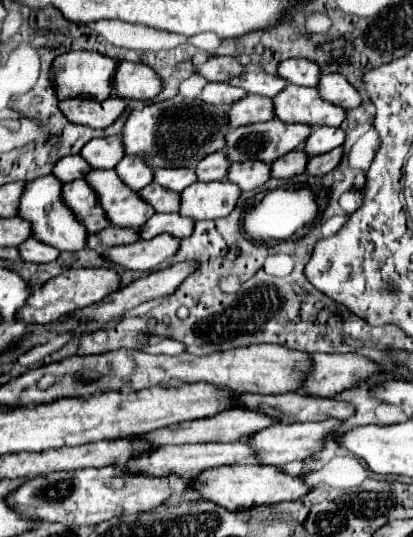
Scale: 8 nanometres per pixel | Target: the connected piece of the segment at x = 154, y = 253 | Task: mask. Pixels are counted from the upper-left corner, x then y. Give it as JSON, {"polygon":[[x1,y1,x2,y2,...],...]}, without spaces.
{"polygon":[[158,235,150,241,136,241,130,245,104,249,100,255,130,271,150,271,156,265,174,257,178,251,178,245,180,245,180,239,174,239,172,235]]}

